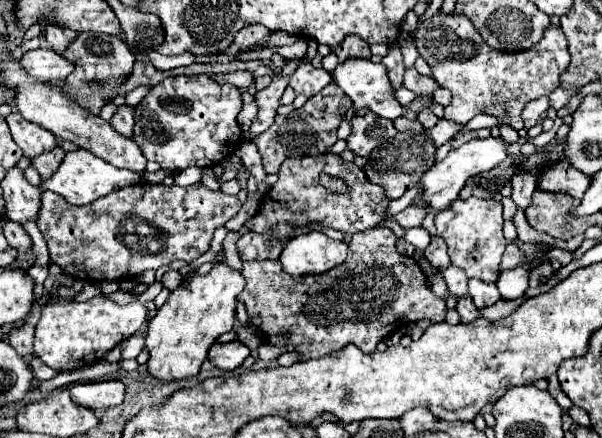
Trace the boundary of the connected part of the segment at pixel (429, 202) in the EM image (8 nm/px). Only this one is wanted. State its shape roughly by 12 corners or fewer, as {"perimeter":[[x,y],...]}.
{"perimeter":[[501,137],[471,139],[423,177],[425,205],[447,209],[473,175],[507,157]]}

